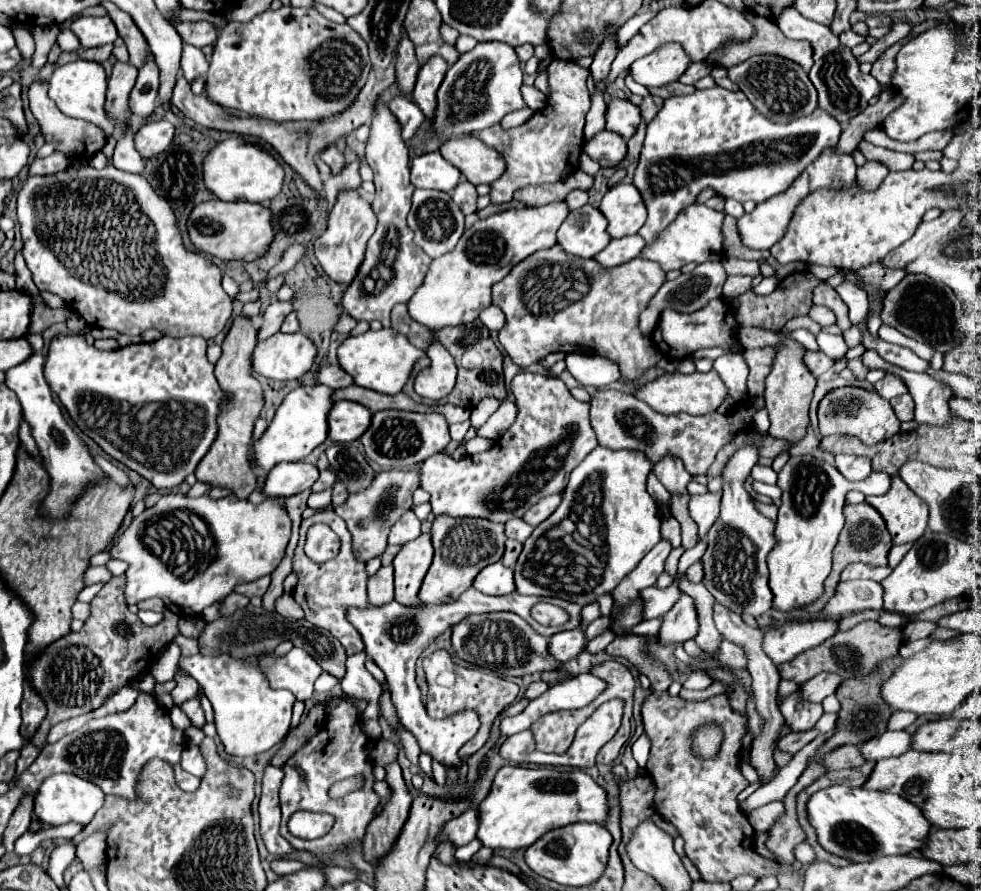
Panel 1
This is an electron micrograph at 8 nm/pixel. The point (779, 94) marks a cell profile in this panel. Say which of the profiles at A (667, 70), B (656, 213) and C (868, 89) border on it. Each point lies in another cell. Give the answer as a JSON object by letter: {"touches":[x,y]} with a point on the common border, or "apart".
{"A":"apart","B":{"touches":[770,119]},"C":{"touches":[815,88]}}

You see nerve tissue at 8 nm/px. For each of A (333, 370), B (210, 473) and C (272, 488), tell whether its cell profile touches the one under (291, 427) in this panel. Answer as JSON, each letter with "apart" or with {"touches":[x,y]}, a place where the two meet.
{"A":{"touches":[325,385]},"B":{"touches":[249,456]},"C":{"touches":[284,462]}}

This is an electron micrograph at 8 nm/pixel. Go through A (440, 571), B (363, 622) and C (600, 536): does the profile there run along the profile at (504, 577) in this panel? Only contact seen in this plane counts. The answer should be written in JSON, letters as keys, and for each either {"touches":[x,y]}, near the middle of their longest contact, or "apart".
{"A":{"touches":[482,569]},"B":{"touches":[491,594]},"C":{"touches":[514,579]}}

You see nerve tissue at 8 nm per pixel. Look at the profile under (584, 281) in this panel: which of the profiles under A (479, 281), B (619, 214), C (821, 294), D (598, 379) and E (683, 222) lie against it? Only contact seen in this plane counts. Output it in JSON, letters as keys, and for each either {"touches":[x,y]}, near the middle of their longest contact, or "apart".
{"A":{"touches":[514,265]},"B":"apart","C":"apart","D":{"touches":[599,355]},"E":{"touches":[654,262]}}

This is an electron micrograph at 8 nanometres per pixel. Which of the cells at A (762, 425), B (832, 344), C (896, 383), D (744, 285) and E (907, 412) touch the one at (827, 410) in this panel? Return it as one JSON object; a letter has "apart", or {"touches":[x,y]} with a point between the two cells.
{"A":"apart","B":"apart","C":{"touches":[881,395]},"D":"apart","E":{"touches":[894,412]}}

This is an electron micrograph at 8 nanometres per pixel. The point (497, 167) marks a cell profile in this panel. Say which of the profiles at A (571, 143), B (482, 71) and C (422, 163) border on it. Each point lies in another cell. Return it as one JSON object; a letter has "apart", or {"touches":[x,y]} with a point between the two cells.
{"A":{"touches":[493,149]},"B":{"touches":[456,136]},"C":{"touches":[450,163]}}

